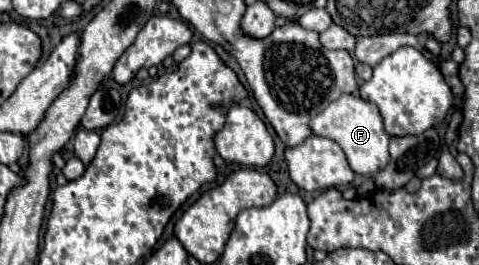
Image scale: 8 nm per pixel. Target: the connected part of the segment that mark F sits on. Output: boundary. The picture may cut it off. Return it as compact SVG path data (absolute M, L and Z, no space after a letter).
M340 95L338 101L330 103L322 113L318 113L310 121L310 127L312 127L312 131L316 135L336 141L344 149L352 171L358 173L358 175L364 175L364 177L376 175L390 161L390 153L388 153L390 135L384 131L380 111L378 111L378 107L374 103L368 103L362 97Z

